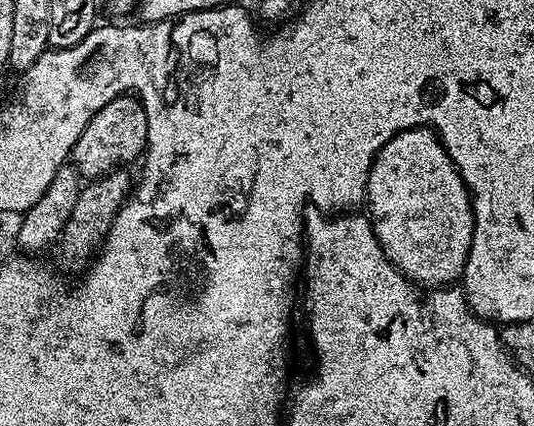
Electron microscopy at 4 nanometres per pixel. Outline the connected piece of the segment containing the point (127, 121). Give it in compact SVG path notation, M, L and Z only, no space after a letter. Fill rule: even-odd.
M125 95L110 99L90 123L86 123L86 131L78 135L78 143L74 143L70 154L71 164L84 179L95 179L110 171L127 166L141 156L148 148L148 120L144 104L135 95Z

